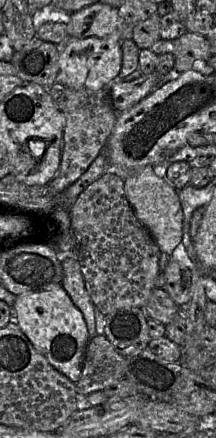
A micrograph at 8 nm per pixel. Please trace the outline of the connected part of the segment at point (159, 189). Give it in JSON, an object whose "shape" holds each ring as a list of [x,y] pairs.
{"shape":[[[145,166],[125,178],[125,194],[137,218],[161,253],[171,255],[182,242],[183,211],[178,191],[164,178],[164,166]]]}

